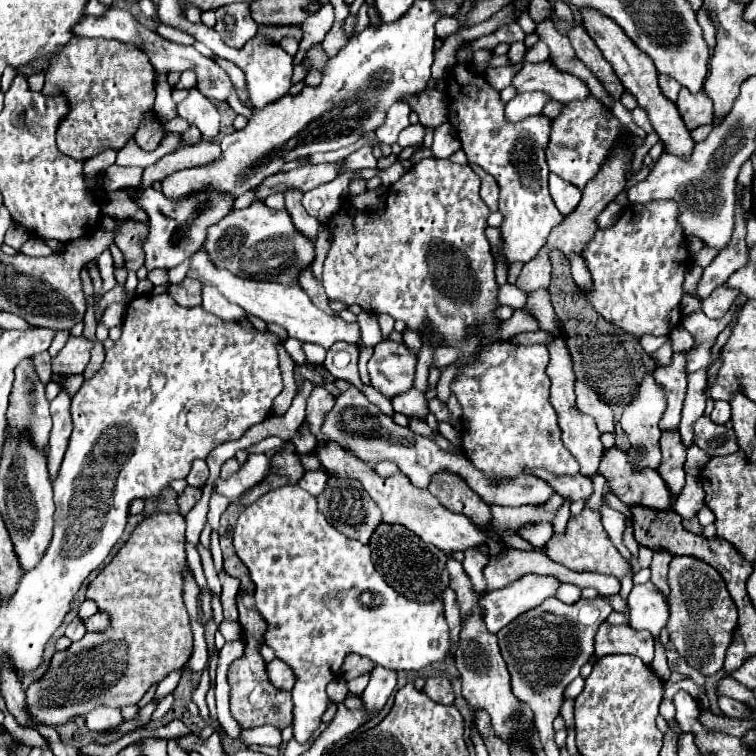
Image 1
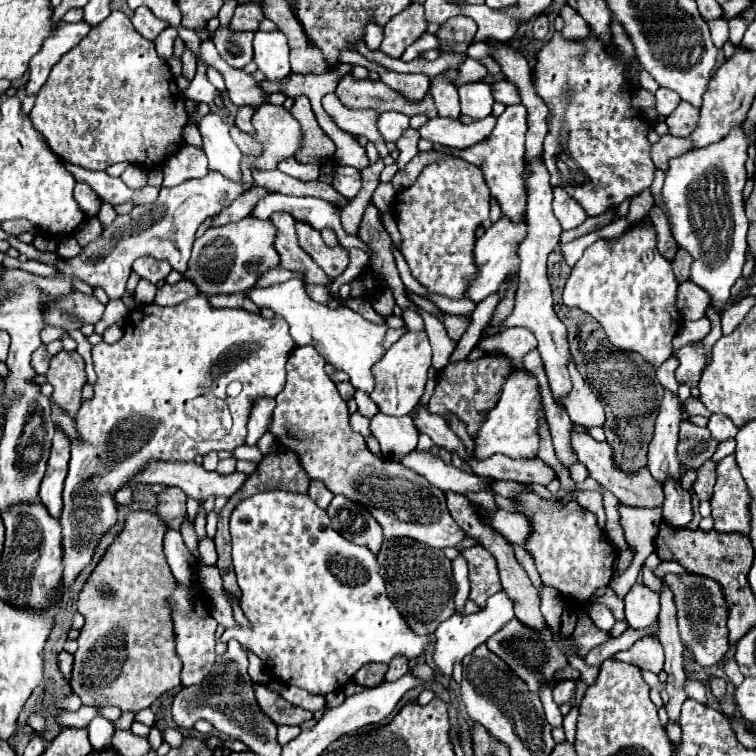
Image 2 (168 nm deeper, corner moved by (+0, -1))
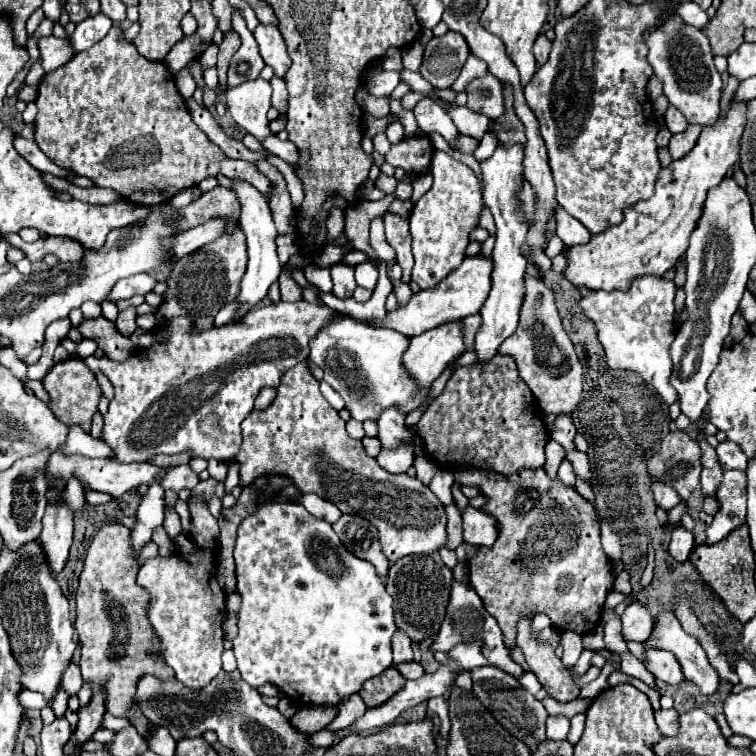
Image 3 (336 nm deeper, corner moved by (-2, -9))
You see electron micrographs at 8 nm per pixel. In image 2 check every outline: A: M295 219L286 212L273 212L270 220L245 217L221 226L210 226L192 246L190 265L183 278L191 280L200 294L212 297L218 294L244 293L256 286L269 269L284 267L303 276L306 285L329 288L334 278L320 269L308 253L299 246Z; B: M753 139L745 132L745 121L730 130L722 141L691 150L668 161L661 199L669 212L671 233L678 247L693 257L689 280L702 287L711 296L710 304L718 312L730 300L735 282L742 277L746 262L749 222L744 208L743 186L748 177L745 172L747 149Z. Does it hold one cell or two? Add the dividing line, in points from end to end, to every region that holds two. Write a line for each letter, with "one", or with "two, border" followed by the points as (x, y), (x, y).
A: two, border (270, 219), (277, 230), (274, 248), (278, 254), (280, 265)
B: one

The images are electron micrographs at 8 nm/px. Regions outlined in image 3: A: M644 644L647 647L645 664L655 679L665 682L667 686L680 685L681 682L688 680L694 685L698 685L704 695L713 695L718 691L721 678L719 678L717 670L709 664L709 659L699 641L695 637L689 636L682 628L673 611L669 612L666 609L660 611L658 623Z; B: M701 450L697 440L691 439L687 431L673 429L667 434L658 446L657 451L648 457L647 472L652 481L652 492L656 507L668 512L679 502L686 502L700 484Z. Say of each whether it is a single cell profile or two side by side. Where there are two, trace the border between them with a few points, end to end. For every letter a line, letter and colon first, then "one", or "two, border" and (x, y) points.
A: two, border (647, 647), (668, 649), (680, 664), (686, 679)
B: two, border (652, 482), (660, 480), (669, 484), (681, 500)

